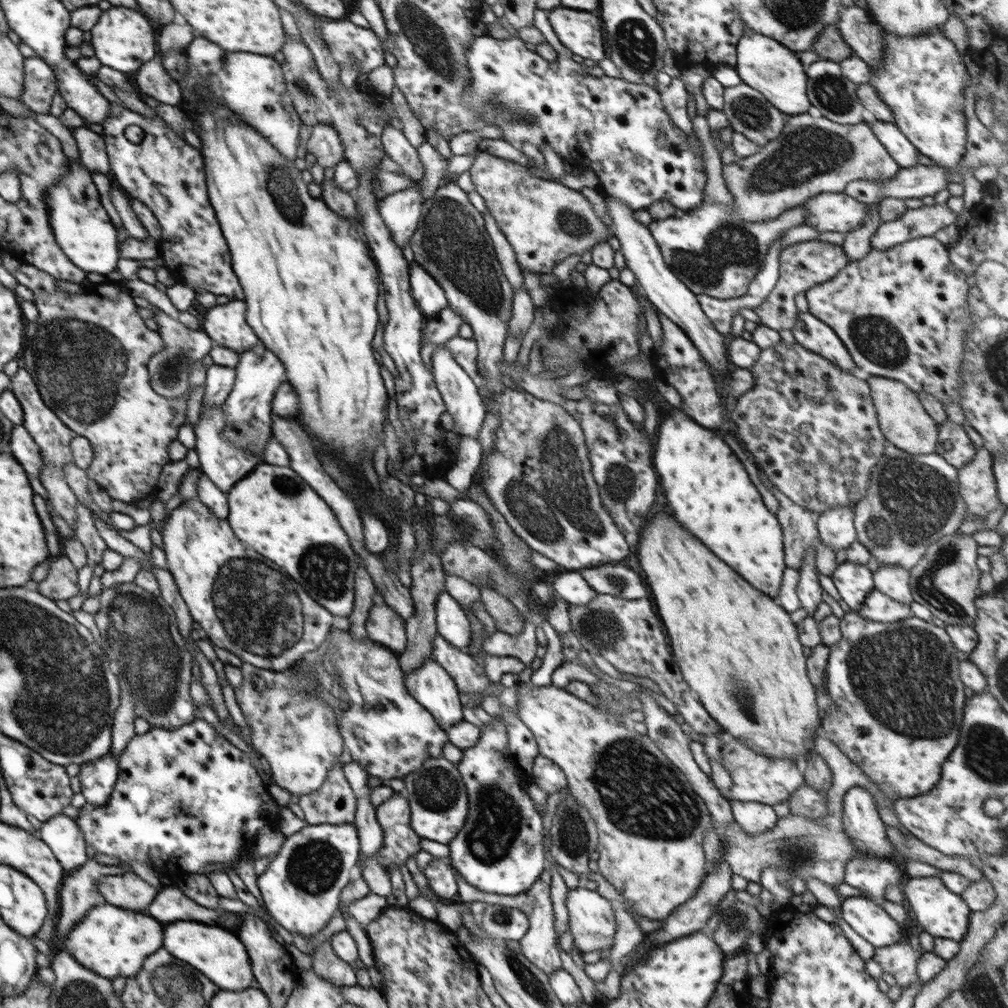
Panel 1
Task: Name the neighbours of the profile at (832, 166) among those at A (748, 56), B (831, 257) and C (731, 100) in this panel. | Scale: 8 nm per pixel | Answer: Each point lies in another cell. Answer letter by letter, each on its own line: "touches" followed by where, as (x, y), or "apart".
A: touches (798, 113)
B: apart
C: touches (775, 137)

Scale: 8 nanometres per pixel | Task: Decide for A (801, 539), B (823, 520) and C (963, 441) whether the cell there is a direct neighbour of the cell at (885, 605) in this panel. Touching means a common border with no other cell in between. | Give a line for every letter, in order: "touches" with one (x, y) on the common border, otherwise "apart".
A: apart
B: apart
C: apart

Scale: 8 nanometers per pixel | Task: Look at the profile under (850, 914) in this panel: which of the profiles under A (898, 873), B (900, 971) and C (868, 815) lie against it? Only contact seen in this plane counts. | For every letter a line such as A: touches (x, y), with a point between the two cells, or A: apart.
A: touches (872, 900)
B: touches (890, 944)
C: apart

